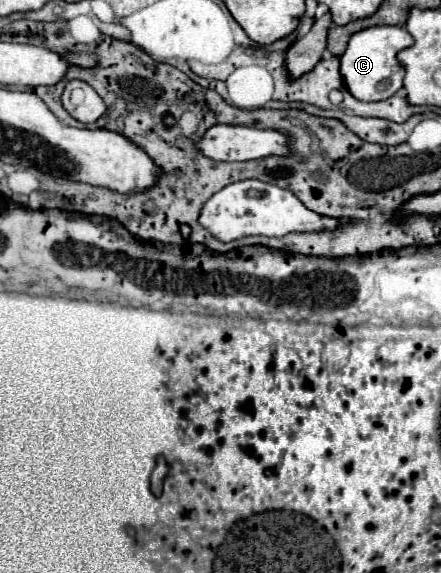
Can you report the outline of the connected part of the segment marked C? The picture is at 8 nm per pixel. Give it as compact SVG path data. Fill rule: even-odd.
M369 27L349 39L347 51L341 57L341 75L347 91L359 101L383 101L403 87L405 69L397 61L397 53L413 45L413 37L405 27Z

